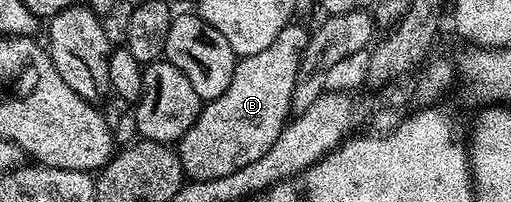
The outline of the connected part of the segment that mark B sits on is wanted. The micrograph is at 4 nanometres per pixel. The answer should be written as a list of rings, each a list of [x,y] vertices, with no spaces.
[[[288,25],[277,33],[277,41],[261,49],[261,53],[242,56],[236,62],[233,81],[229,81],[229,89],[221,93],[221,97],[204,102],[194,125],[178,140],[179,160],[183,165],[183,174],[188,180],[213,181],[217,177],[229,177],[229,173],[237,173],[237,169],[245,169],[245,165],[253,165],[269,148],[273,141],[281,137],[284,127],[292,118],[291,102],[293,89],[303,70],[303,54],[307,49],[308,28]]]

